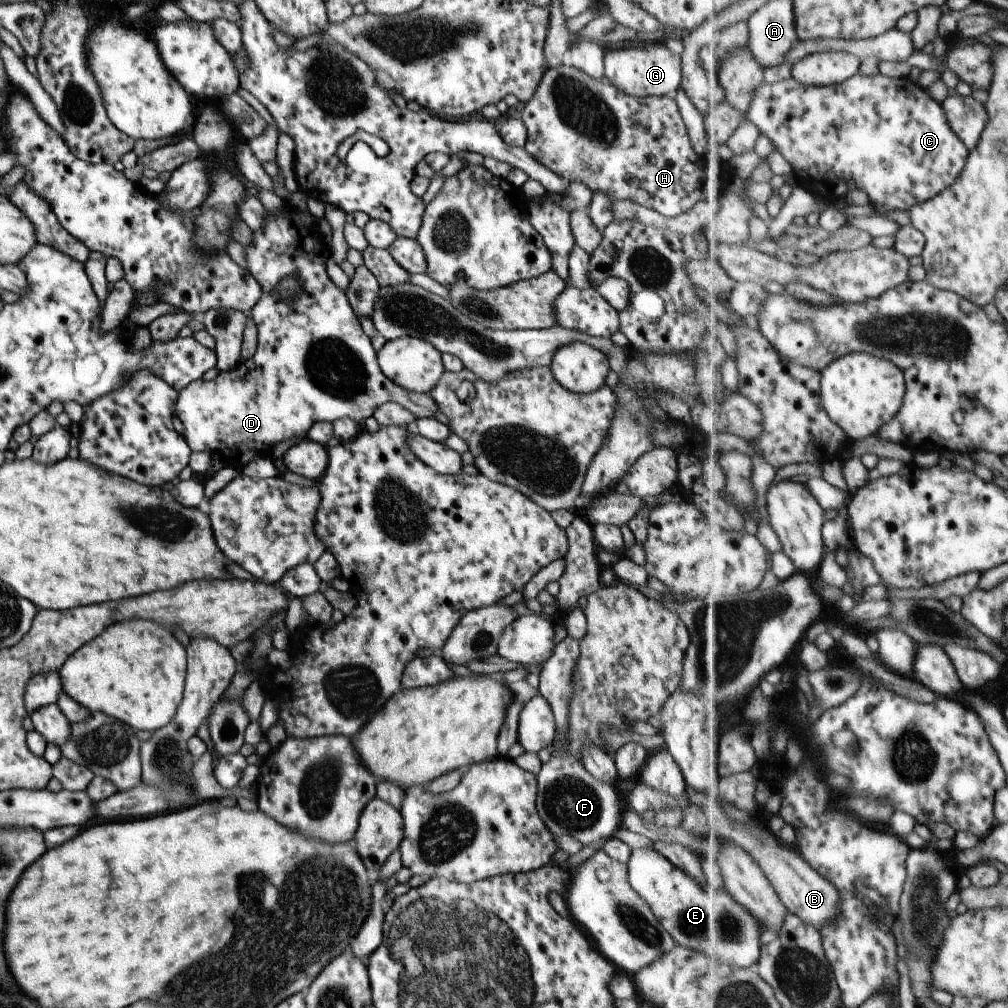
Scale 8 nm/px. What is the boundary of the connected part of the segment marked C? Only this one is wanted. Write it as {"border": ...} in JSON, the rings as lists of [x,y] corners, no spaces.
{"border":[[[861,74],[854,76],[851,80],[840,85],[830,87],[816,87],[801,84],[797,79],[782,80],[773,84],[762,84],[753,97],[751,108],[747,114],[748,119],[754,122],[763,135],[768,136],[778,150],[793,166],[795,174],[800,174],[808,180],[812,180],[814,184],[820,182],[822,188],[826,188],[826,182],[831,182],[832,189],[835,186],[841,186],[841,192],[846,188],[856,188],[865,191],[871,198],[872,204],[876,205],[877,213],[885,215],[890,211],[908,211],[913,207],[923,203],[928,203],[930,200],[936,199],[942,192],[957,184],[960,176],[967,169],[969,160],[971,159],[971,150],[962,141],[959,134],[955,132],[951,126],[947,110],[938,100],[935,100],[927,90],[922,88],[918,82],[908,76],[907,78],[890,78],[880,74],[876,77],[863,76]]]}

